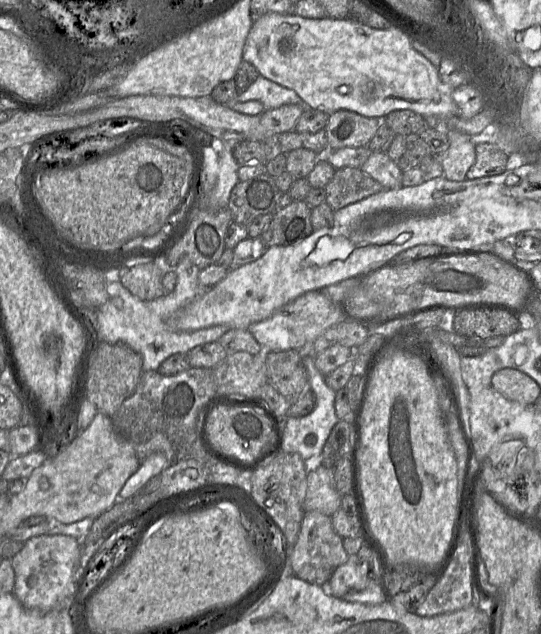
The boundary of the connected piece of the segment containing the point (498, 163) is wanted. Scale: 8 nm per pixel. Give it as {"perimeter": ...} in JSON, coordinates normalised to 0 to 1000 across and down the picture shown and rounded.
{"perimeter":[[[911,215],[908,221],[893,221],[880,227],[880,254],[876,260],[867,267],[861,276],[861,282],[882,282],[900,278],[913,278],[928,274],[937,270],[939,248],[913,224]]]}

